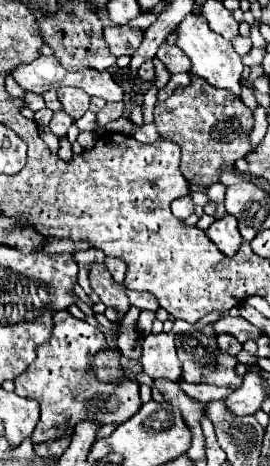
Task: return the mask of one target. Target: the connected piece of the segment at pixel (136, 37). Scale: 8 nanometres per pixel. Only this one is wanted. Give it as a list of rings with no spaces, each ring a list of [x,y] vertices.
[[[129,25],[106,27],[105,39],[107,39],[113,55],[117,55],[117,57],[133,55],[143,41],[143,29],[130,27]]]

